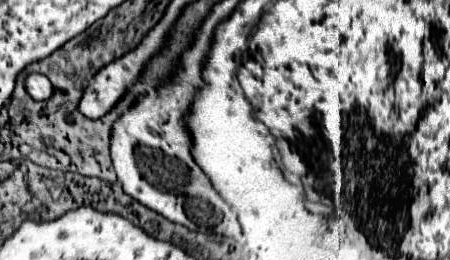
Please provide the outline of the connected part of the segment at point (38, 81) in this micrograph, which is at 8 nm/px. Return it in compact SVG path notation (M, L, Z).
M30 74L26 78L26 90L34 100L48 100L52 96L52 84L42 74Z

